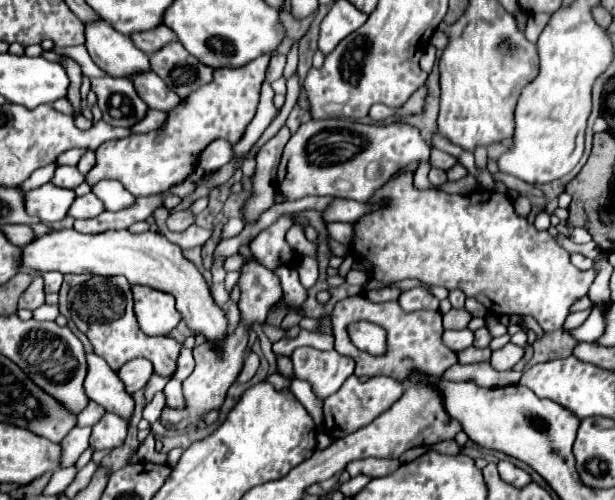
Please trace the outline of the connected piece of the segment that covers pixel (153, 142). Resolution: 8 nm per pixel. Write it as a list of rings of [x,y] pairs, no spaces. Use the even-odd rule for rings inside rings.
[[[259,56],[259,60],[251,60],[251,64],[245,64],[243,68],[217,68],[211,84],[205,84],[203,88],[197,88],[179,104],[179,108],[167,112],[165,128],[147,132],[147,134],[131,134],[123,140],[109,140],[103,142],[97,148],[97,164],[95,168],[87,174],[87,182],[95,184],[99,180],[119,180],[135,198],[139,196],[151,196],[169,190],[171,186],[187,180],[199,160],[199,154],[217,138],[223,138],[231,144],[237,144],[251,122],[255,114],[255,106],[259,104],[259,90],[265,80],[265,70],[269,64],[269,56]]]

